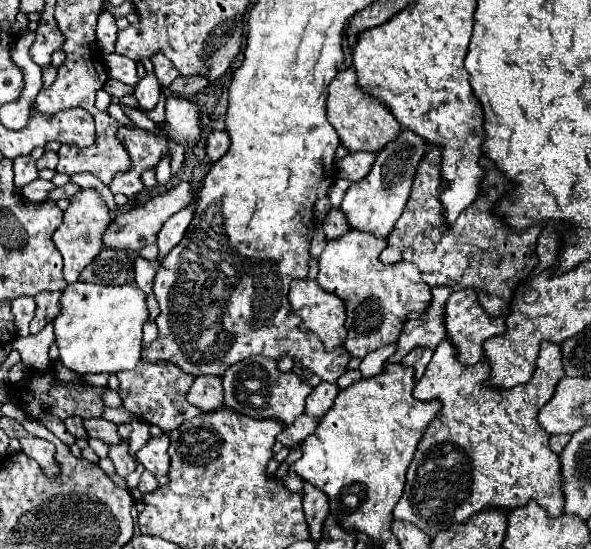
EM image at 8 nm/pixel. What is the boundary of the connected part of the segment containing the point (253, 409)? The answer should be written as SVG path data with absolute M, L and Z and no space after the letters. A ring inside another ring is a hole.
M253 356L241 360L223 374L225 388L225 406L241 410L251 418L279 418L285 424L291 424L305 410L305 400L313 392L313 386L305 384L295 372L281 372L277 360L267 356Z

